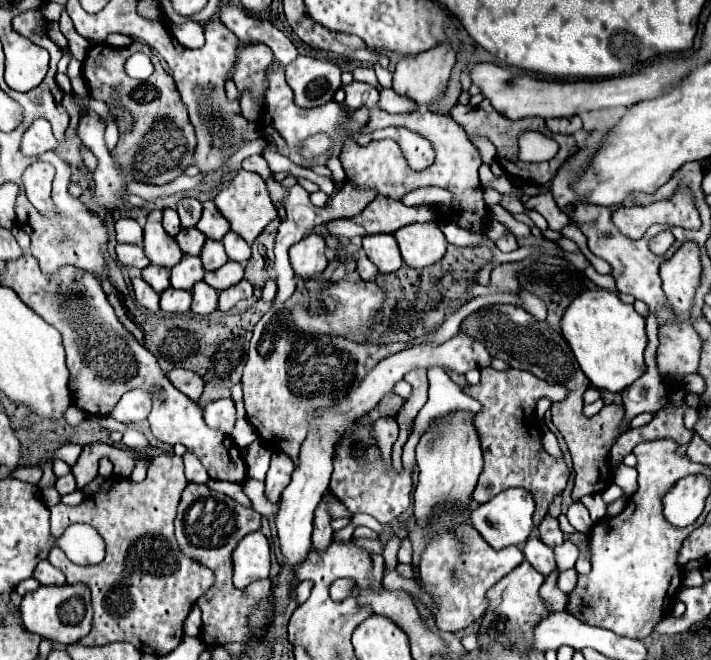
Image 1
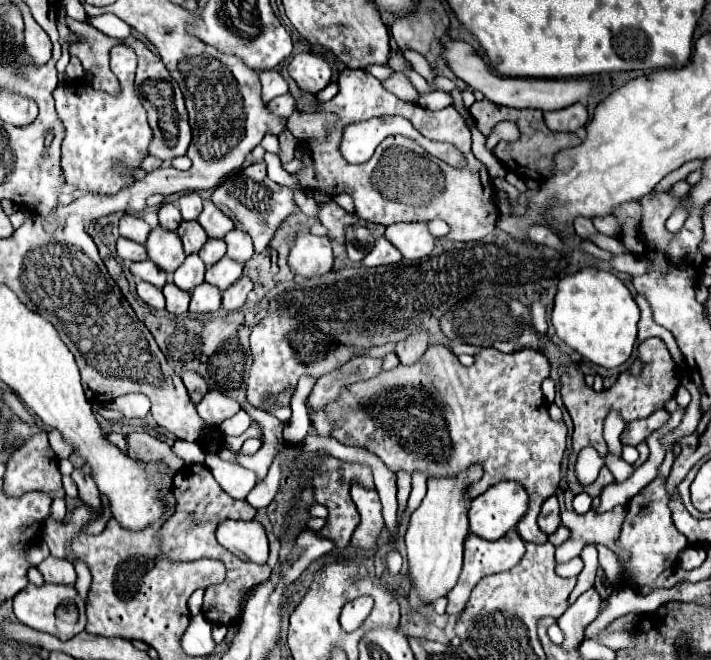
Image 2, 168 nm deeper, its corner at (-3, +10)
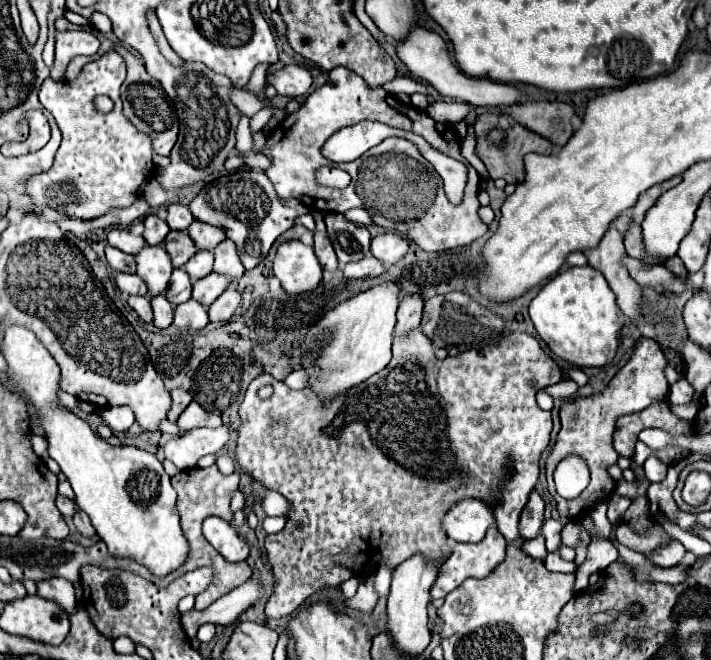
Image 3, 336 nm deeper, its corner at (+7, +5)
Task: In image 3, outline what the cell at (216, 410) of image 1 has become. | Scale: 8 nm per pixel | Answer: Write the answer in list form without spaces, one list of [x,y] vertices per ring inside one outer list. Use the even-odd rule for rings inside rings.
[[[193,400],[179,416],[177,426],[183,430],[193,430],[199,426],[221,426],[221,416],[215,412],[207,412],[199,402]]]

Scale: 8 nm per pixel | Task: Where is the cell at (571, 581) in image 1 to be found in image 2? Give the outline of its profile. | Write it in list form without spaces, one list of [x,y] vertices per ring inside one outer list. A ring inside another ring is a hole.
[[[575,557],[575,559],[567,561],[567,563],[559,563],[555,571],[561,577],[577,577],[581,573],[581,569],[583,569],[583,561],[581,561],[581,557]]]

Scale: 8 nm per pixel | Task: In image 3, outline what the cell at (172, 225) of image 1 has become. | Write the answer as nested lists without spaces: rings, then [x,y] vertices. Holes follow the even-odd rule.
[[[155,214],[145,216],[145,232],[143,232],[143,238],[147,240],[147,244],[151,244],[151,246],[161,244],[167,234],[169,234],[169,226],[167,226],[165,220],[161,220]]]

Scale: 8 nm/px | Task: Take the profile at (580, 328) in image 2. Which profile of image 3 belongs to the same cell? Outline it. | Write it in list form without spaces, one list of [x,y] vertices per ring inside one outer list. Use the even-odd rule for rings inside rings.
[[[573,266],[553,276],[531,300],[529,316],[551,352],[575,366],[605,366],[617,354],[623,314],[605,276],[591,266]]]

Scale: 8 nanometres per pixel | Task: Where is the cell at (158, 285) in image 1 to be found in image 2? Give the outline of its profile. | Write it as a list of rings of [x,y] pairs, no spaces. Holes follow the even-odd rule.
[[[149,259],[143,261],[143,263],[131,263],[129,271],[131,271],[131,275],[133,275],[135,279],[147,281],[147,283],[159,287],[159,289],[167,283],[163,269],[159,269],[159,267],[157,267],[153,261],[149,261]]]

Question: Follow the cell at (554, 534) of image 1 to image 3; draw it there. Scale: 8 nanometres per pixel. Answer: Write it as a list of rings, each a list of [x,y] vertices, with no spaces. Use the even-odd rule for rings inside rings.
[[[533,490],[529,496],[529,502],[525,506],[525,510],[521,512],[521,522],[519,522],[519,532],[529,540],[539,536],[541,532],[541,522],[545,522],[543,518],[545,512],[545,502],[543,498]]]

